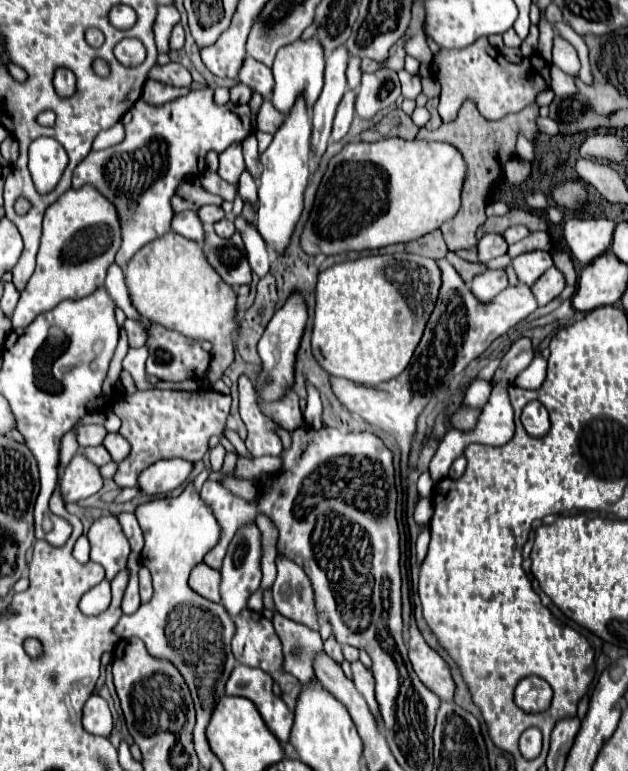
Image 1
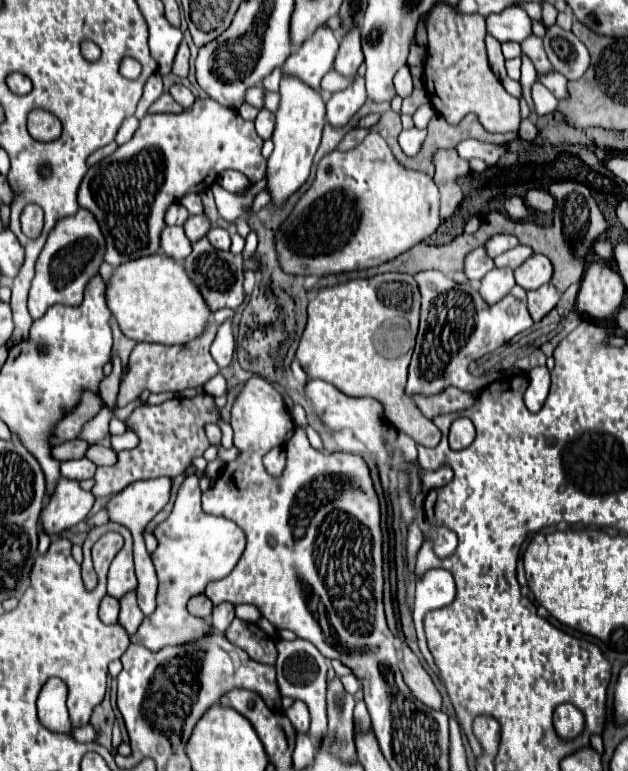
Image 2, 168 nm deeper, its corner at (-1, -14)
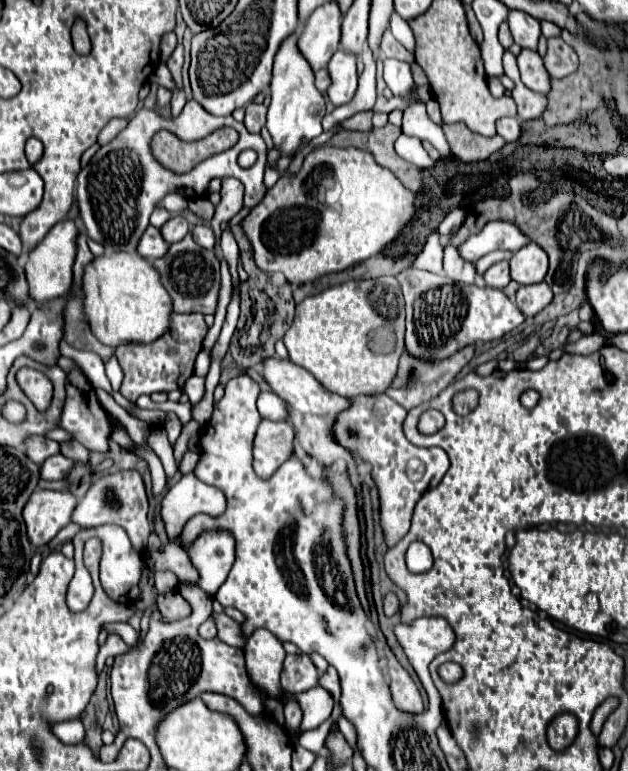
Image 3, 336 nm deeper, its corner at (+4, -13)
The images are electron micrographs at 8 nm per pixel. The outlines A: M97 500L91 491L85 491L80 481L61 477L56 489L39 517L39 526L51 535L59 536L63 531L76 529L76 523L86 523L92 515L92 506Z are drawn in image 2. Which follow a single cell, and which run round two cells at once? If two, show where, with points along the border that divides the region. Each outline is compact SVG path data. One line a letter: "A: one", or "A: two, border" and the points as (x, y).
A: one

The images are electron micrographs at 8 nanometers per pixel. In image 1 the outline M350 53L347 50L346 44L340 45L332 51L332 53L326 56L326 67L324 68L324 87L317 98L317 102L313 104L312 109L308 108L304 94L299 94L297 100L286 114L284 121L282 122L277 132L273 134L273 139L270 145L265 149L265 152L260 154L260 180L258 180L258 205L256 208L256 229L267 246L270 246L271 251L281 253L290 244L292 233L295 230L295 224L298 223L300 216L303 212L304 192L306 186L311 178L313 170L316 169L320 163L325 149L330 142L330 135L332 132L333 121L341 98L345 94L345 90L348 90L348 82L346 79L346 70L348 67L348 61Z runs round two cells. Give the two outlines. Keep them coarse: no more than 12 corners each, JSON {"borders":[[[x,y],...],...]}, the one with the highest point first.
{"borders":[[[346,44],[326,56],[324,87],[313,104],[311,169],[330,142],[348,90]],[[304,94],[260,154],[256,229],[290,244],[311,178]]]}

